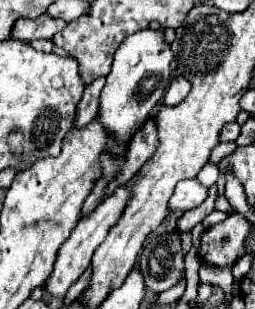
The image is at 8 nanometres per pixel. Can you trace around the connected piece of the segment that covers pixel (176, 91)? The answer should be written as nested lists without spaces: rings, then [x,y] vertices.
[[[175,77],[167,91],[165,91],[165,97],[163,97],[163,105],[179,105],[191,91],[191,83],[185,79],[185,77]]]

